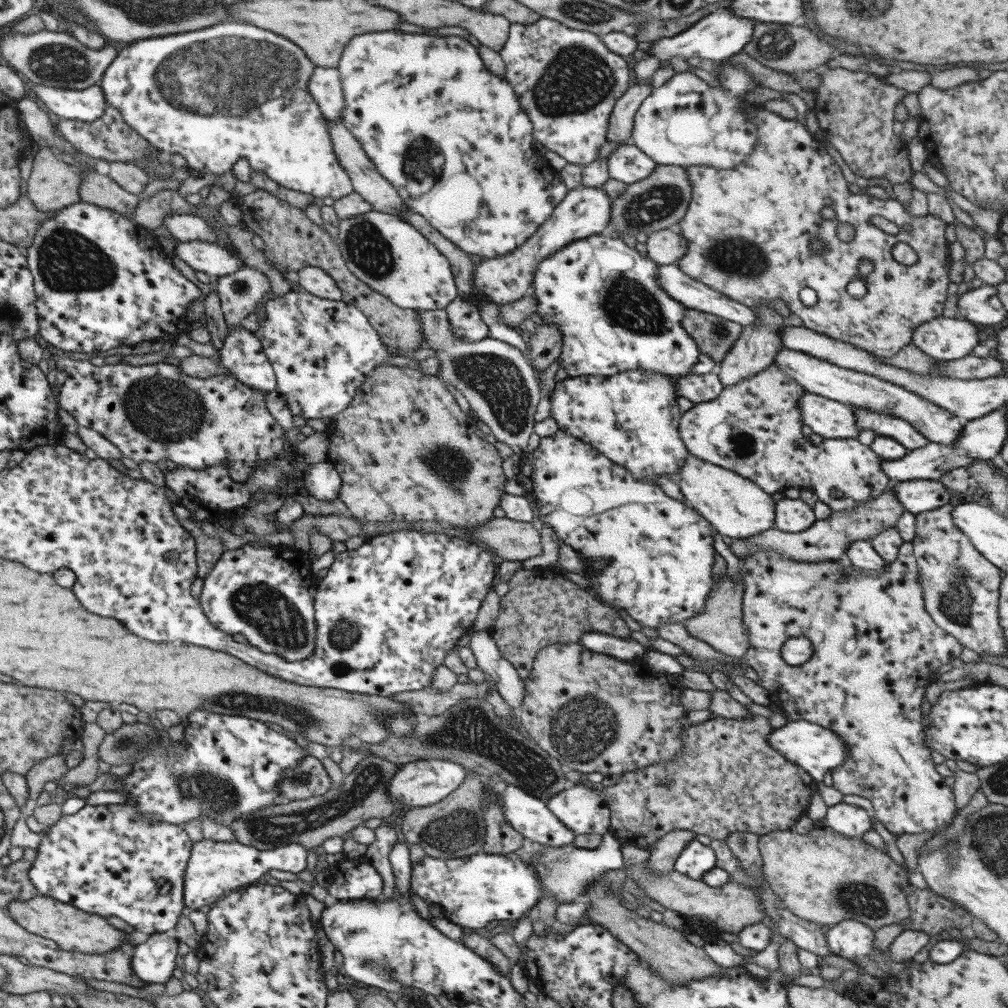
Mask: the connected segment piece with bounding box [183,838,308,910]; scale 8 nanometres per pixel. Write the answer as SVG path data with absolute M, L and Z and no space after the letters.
M202 839L195 842L185 868L183 902L191 909L208 909L229 892L251 885L270 870L285 870L297 874L306 868L308 849L301 844L287 844L272 850L260 850L234 841Z

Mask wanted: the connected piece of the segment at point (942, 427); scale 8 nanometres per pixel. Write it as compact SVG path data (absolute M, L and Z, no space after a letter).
M784 348L775 356L775 364L790 378L802 385L808 392L843 402L851 406L864 407L873 411L892 413L907 420L918 432L921 432L929 441L953 446L963 431L964 421L952 413L940 408L937 404L908 392L905 388L892 384L881 378L876 378L865 372L856 372L847 368L840 368L836 364L820 360L805 352L793 351Z

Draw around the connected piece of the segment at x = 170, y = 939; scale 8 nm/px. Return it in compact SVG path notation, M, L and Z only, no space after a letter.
M175 931L157 932L133 948L133 973L147 984L166 984L176 967L179 940Z

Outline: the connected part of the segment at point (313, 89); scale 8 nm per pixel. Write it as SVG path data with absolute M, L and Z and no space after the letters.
M316 67L308 80L308 92L330 122L341 123L344 112L344 95L338 68Z

